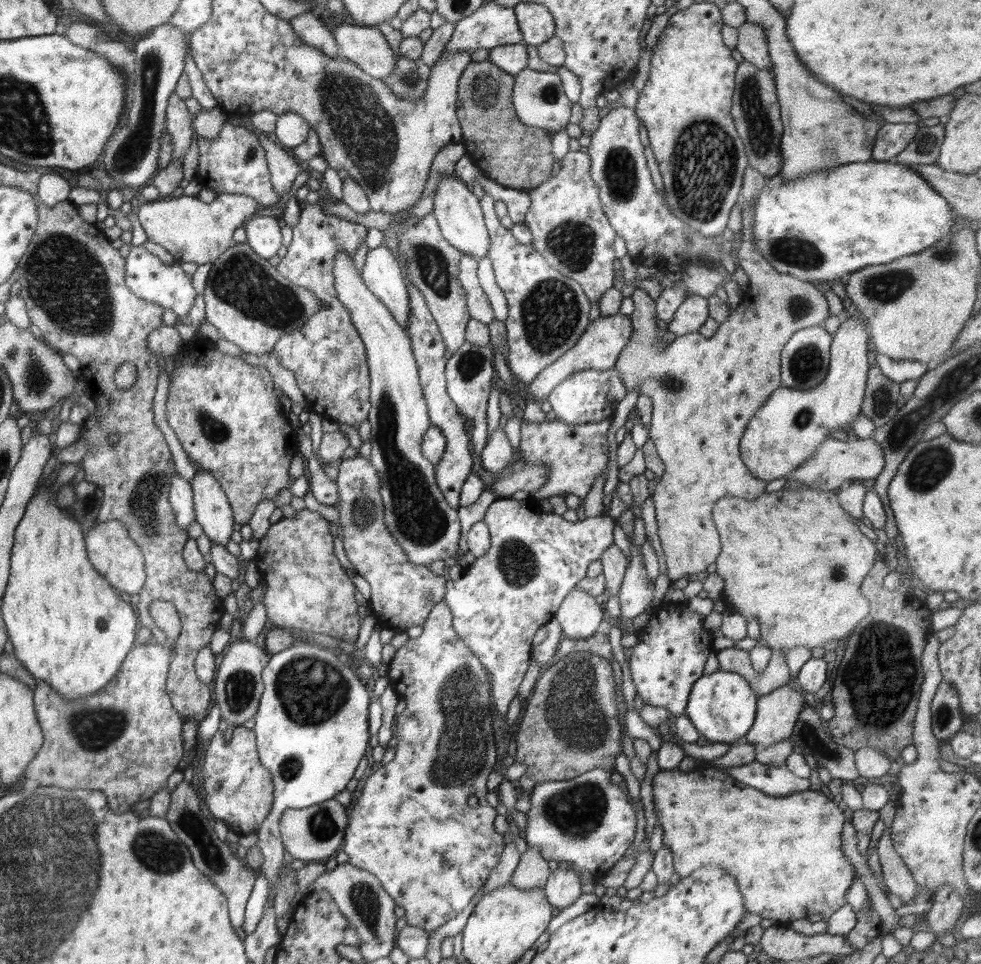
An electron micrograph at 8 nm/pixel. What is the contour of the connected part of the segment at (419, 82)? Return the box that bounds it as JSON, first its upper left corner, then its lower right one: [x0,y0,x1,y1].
[381,55,431,100]

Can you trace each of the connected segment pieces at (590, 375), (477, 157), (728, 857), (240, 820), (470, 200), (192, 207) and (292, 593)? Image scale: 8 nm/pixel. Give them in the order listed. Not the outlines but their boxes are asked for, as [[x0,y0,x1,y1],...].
[[547,368,626,424],[457,59,555,192],[652,766,856,924],[203,726,274,835],[433,175,490,261],[137,193,259,266],[252,509,361,643]]

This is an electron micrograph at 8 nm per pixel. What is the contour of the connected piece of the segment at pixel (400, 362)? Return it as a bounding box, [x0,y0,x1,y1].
[333,253,462,567]

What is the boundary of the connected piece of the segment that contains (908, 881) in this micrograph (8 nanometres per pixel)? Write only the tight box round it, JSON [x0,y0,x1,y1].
[877,800,919,905]

